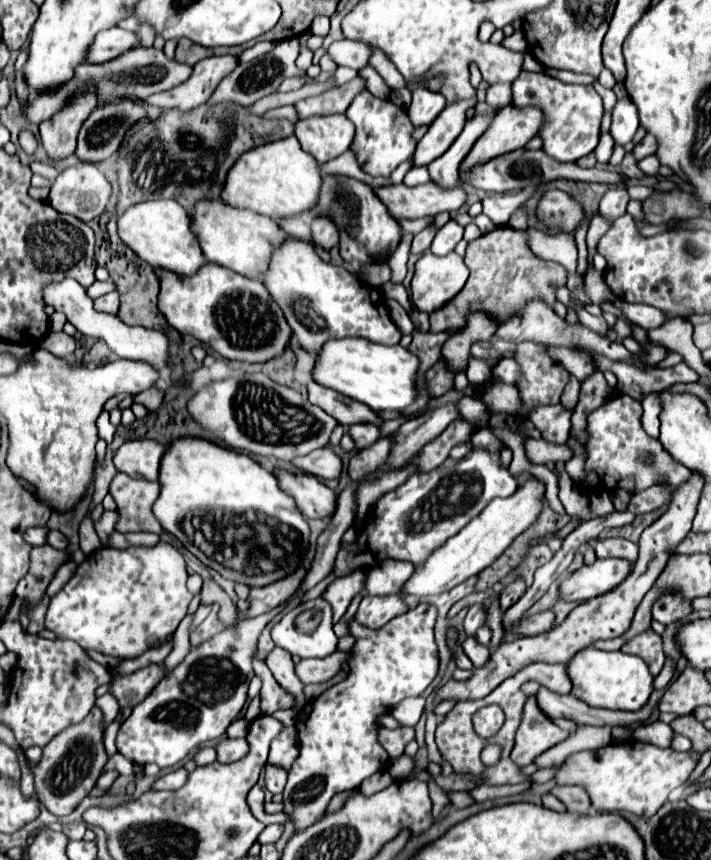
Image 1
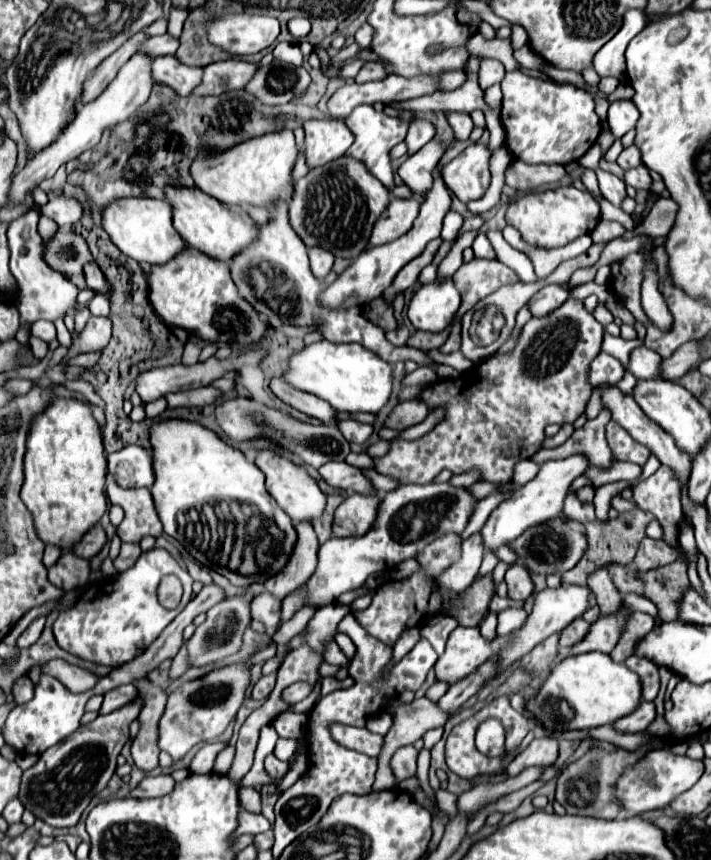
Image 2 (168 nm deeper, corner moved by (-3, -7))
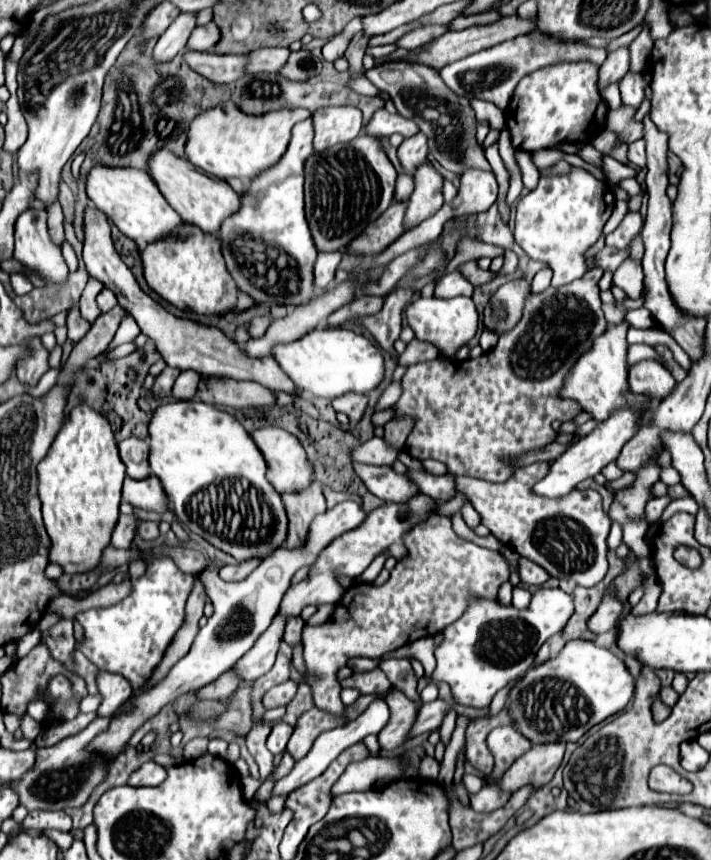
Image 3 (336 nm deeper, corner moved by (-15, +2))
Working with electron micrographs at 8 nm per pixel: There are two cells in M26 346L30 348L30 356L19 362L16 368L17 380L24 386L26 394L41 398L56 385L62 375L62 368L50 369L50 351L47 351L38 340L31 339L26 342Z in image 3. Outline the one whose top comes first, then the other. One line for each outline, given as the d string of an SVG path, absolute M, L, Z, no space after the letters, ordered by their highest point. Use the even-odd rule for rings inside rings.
M31 339L26 342L26 346L30 348L30 356L22 359L18 364L18 368L16 368L17 380L25 389L36 386L50 368L48 363L50 351L47 351L41 342Z
M49 368L48 371L45 372L41 380L39 380L38 384L33 387L26 388L26 394L31 394L35 398L41 398L43 395L47 394L50 389L56 385L59 377L62 375L62 368L54 369Z

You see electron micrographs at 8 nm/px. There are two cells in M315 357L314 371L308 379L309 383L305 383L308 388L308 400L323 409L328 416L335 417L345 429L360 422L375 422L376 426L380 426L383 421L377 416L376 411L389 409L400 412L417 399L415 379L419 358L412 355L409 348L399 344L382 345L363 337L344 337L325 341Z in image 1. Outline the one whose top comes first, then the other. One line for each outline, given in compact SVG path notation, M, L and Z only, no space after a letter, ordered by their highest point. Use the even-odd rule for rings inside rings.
M363 337L334 338L325 341L315 354L314 371L310 379L324 388L336 390L373 411L403 411L417 399L415 379L419 358L409 348L382 345Z
M308 379L308 381L309 383L305 383L308 388L308 400L323 409L328 416L335 417L336 421L339 421L339 424L345 429L349 425L360 422L375 422L376 426L383 423L377 413L368 406L344 397L336 390L317 385L312 379Z

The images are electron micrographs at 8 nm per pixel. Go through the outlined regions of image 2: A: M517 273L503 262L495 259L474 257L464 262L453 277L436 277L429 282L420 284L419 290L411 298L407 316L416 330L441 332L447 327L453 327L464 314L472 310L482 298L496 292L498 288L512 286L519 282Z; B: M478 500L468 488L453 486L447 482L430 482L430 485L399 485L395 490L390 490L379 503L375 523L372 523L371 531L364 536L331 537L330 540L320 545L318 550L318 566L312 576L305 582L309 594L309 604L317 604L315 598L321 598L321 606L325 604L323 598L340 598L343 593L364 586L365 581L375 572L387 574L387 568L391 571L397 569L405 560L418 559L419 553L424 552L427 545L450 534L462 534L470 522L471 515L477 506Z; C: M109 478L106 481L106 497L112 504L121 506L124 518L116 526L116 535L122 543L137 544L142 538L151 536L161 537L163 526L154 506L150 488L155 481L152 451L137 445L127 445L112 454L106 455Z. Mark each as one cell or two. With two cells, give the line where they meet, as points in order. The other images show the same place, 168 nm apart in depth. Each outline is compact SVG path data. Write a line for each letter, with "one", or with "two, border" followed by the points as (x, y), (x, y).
A: two, border (453, 277), (454, 287), (459, 293), (461, 301), (455, 316), (449, 323), (450, 326)
B: one
C: two, border (109, 478), (111, 477), (124, 488), (144, 486), (149, 489)

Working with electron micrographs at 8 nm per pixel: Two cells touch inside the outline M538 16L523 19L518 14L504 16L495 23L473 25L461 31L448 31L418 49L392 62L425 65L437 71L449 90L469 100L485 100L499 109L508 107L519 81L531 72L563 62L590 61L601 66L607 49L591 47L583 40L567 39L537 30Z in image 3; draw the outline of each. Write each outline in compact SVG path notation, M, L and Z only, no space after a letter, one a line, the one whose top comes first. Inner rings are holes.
M513 14L501 17L495 23L489 23L488 25L473 25L473 27L461 31L448 31L418 49L408 50L405 57L393 59L392 62L425 65L438 72L440 68L446 67L446 65L455 61L465 59L468 55L478 53L478 51L483 51L483 49L489 49L489 47L493 47L498 43L504 43L504 41L509 41L509 39L514 39L514 37L532 33L537 29L537 23L538 16L532 19L523 19L518 14Z
M535 29L532 33L514 37L514 39L498 43L489 49L483 49L483 51L468 55L465 59L448 64L440 68L438 74L447 88L459 97L469 100L485 100L505 110L519 81L531 72L563 62L590 61L601 66L605 57L608 57L605 48L591 47L583 40L549 35Z

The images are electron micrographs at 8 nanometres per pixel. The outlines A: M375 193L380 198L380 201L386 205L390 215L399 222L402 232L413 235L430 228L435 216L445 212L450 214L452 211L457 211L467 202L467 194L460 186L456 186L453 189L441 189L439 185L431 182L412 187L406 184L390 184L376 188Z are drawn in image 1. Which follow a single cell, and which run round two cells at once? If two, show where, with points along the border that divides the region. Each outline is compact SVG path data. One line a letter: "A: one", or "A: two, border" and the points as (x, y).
A: two, border (434, 216), (427, 215), (418, 218), (400, 219), (398, 221)

